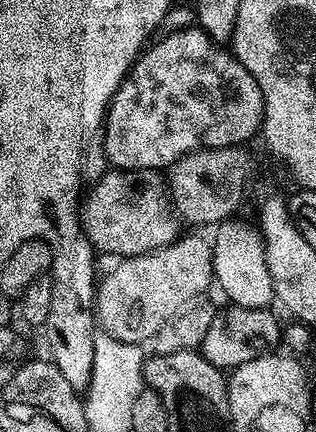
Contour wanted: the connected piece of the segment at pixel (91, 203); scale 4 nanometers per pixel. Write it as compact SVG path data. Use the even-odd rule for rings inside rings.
M109 168L91 183L92 191L85 193L78 210L80 228L97 251L108 254L112 250L112 225L120 210L121 259L149 254L175 242L181 233L177 211L170 201L166 178L154 170L118 170Z

